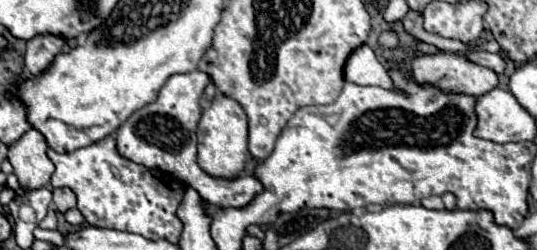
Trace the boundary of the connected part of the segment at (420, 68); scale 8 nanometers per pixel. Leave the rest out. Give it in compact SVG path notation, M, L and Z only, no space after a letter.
M440 53L440 55L416 55L410 61L410 77L418 81L420 85L434 85L442 93L462 93L462 95L472 95L480 97L482 93L488 93L498 85L498 75L492 69L480 67L470 63L466 57L458 53Z

